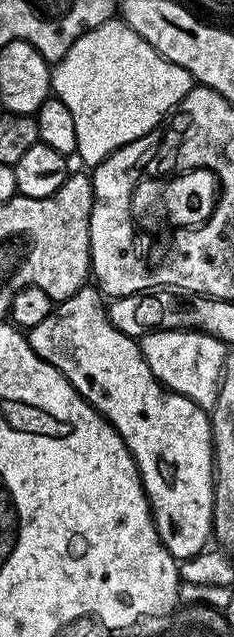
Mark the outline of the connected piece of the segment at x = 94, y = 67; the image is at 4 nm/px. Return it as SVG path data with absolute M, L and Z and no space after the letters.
M113 19L104 25L94 27L86 35L82 35L74 43L74 47L70 47L70 51L66 51L66 55L61 61L55 62L54 68L51 70L52 88L51 92L59 101L66 103L66 107L70 107L70 115L74 115L74 128L78 139L78 147L75 156L81 157L88 164L88 167L95 167L98 163L102 163L102 159L106 159L114 151L118 151L126 143L134 143L134 139L145 137L151 133L153 129L161 124L160 120L167 118L172 110L180 104L180 100L192 89L194 84L190 71L186 71L182 67L178 67L178 63L174 63L170 59L166 59L154 47L150 47L150 43L146 43L146 39L142 39L142 35L138 35L129 25L125 25L123 20Z

